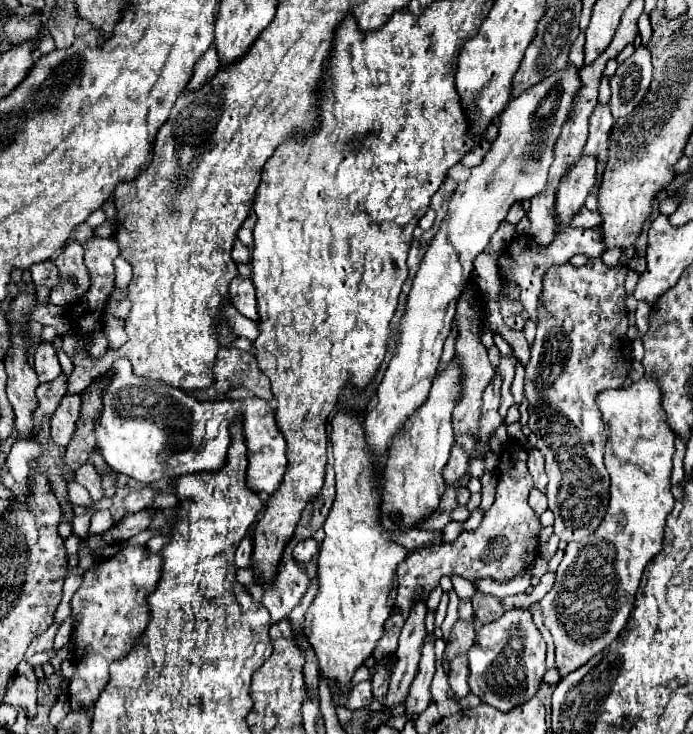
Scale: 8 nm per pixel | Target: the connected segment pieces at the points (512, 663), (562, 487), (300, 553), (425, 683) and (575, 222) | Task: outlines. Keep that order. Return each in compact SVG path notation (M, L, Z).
M512 608L498 620L484 624L470 648L470 678L468 686L482 702L508 712L530 700L546 674L546 642L532 622L528 608Z
M600 258L588 260L588 264L584 264L584 268L574 268L572 264L562 264L562 266L554 266L546 272L544 276L544 288L540 294L540 310L538 310L538 332L536 332L536 340L530 348L532 356L530 362L526 366L526 382L524 382L524 394L530 400L530 422L528 426L532 428L532 432L538 436L538 450L546 456L546 474L548 474L548 486L546 486L546 496L548 496L548 508L554 512L556 520L554 520L554 534L560 536L560 540L564 542L572 542L572 540L582 540L584 536L590 536L596 532L602 516L606 514L608 508L608 500L610 500L610 476L604 468L602 456L604 456L604 442L606 442L606 432L604 432L604 422L600 416L600 410L596 406L596 394L600 390L606 388L620 388L624 384L624 380L628 378L628 372L632 368L632 348L626 344L628 336L628 310L624 304L626 298L626 290L624 290L624 278L626 278L628 266L626 262L620 262L618 266L606 266Z
M306 538L304 542L296 544L292 556L294 556L296 562L308 562L316 556L316 552L318 552L318 542L314 538Z
M426 634L426 640L422 644L422 658L420 668L414 678L414 684L410 686L410 694L406 700L406 716L418 716L424 712L430 704L430 682L436 672L434 664L434 634Z
M580 208L580 212L572 218L572 226L576 228L598 228L602 224L602 216L598 212L590 212L588 208Z

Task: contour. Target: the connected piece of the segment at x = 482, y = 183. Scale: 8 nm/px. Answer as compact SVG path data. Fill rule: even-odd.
M566 66L518 98L510 100L498 116L500 132L490 144L482 164L470 168L470 178L456 186L454 196L450 198L448 214L444 216L440 230L416 274L408 298L408 310L400 326L396 354L378 386L378 406L366 414L366 438L378 458L388 454L392 438L430 392L430 384L442 356L442 346L450 334L452 318L456 314L456 302L474 270L474 258L488 246L492 234L498 230L512 204L530 200L546 188L554 140L558 140L562 124L572 110L578 86L578 70L574 66Z

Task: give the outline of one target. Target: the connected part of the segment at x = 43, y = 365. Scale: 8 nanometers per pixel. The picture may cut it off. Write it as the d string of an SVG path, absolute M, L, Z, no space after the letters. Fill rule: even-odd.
M38 342L34 348L34 370L38 374L38 382L50 382L62 374L60 362L56 358L56 350L52 342Z

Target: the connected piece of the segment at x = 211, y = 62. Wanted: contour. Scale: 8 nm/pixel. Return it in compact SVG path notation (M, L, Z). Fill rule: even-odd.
M210 46L206 50L206 56L202 56L198 60L198 64L194 66L194 76L188 82L186 90L198 90L202 84L206 84L208 80L212 80L214 72L218 72L218 54L216 54L216 48Z

